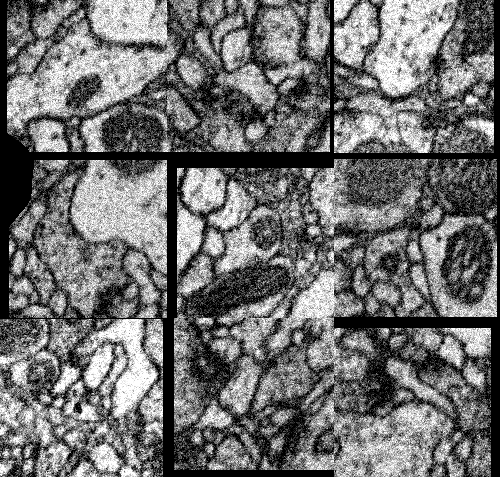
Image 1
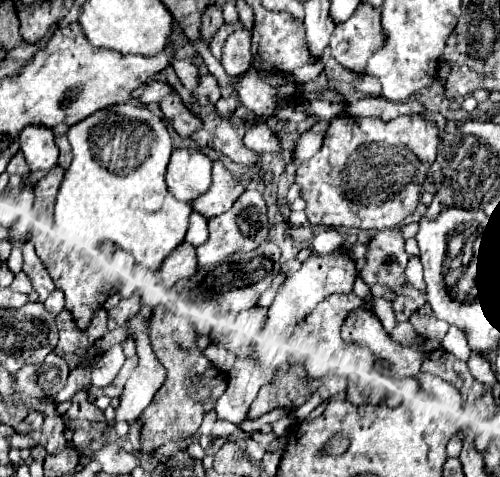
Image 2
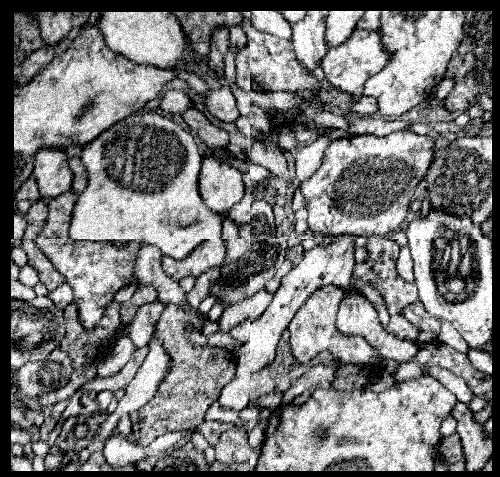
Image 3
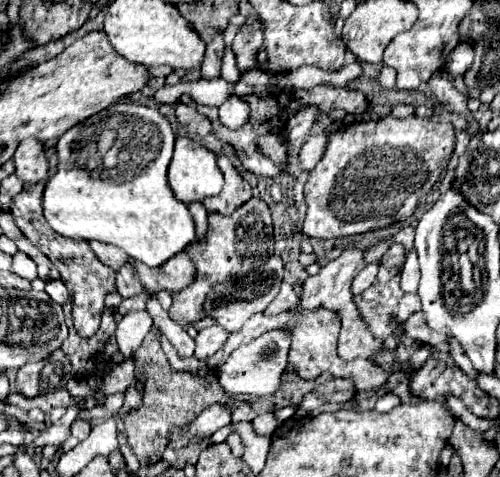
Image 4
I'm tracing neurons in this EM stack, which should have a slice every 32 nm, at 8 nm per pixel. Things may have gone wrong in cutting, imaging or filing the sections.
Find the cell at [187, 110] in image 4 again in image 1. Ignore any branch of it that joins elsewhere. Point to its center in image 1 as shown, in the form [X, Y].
[183, 118]

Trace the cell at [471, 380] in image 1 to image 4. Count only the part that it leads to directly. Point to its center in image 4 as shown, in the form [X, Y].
[493, 385]

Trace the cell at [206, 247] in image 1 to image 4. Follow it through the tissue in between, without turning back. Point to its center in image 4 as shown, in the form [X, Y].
[199, 212]

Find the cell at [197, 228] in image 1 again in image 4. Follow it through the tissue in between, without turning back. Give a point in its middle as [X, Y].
[110, 194]

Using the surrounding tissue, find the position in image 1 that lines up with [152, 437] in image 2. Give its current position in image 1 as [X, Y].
[143, 435]

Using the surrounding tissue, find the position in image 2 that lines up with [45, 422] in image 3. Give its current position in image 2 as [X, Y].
[42, 426]

